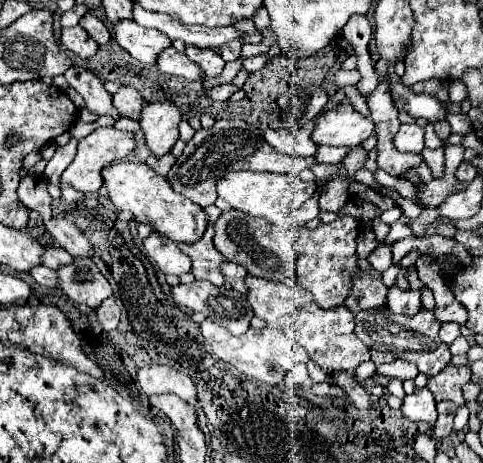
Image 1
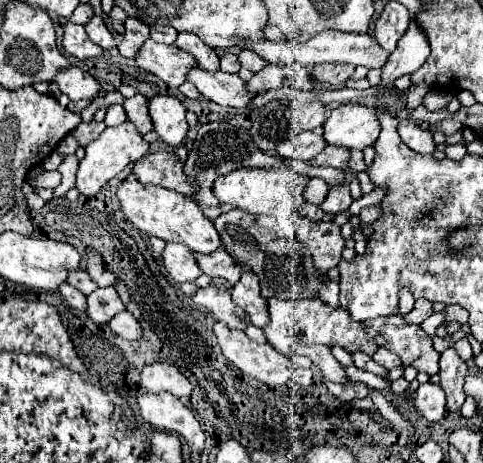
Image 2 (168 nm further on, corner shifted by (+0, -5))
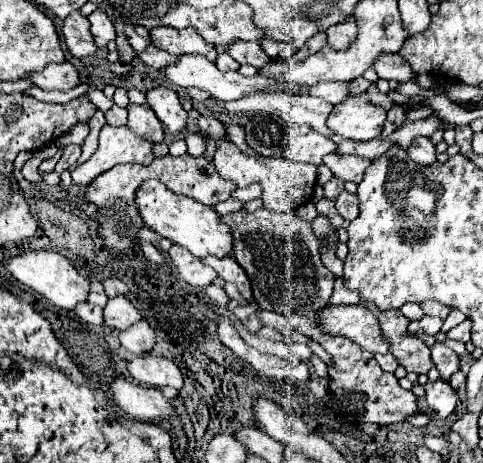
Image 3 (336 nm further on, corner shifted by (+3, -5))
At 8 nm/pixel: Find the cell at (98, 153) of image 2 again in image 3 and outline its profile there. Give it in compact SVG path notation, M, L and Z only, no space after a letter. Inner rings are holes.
M104 126L100 132L98 150L90 160L76 166L72 172L72 180L78 186L92 184L100 174L110 170L116 164L150 164L154 160L152 144L140 136L136 136L128 126Z

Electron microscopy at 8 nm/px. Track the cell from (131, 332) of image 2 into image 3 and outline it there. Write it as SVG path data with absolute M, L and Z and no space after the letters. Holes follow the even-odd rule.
M140 320L138 324L132 324L130 330L128 328L122 330L118 334L118 338L120 338L120 344L126 350L134 352L134 354L150 352L152 346L156 344L156 334L154 334L154 330L150 328L150 324L146 320Z

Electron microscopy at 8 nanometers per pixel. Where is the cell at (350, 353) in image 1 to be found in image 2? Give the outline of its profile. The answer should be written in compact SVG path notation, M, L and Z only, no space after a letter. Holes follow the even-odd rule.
M271 298L269 300L269 316L271 316L271 324L263 328L269 344L279 350L279 352L289 352L293 348L293 344L339 344L343 346L347 352L355 352L361 350L369 356L375 354L377 344L371 338L369 332L365 332L361 322L355 322L351 318L351 314L347 314L347 310L343 308L331 308L325 302L321 302L319 298L313 300L277 300Z

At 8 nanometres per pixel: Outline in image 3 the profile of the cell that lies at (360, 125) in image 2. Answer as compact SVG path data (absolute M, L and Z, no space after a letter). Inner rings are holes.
M350 96L334 106L328 118L328 128L340 138L372 140L380 136L384 120L386 112L380 106L362 102L358 96Z

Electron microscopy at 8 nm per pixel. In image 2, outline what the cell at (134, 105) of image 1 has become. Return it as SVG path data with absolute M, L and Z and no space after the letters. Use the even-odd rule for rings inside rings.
M137 94L133 98L127 98L123 102L123 108L127 112L127 118L135 124L135 128L139 130L139 134L147 134L153 130L153 122L151 122L151 116L149 116L149 108L147 108L147 98Z

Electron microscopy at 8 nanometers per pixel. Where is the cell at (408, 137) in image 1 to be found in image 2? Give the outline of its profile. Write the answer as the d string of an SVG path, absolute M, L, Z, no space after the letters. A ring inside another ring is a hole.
M401 118L399 120L399 136L401 140L415 152L419 154L433 154L435 152L435 142L433 142L433 134L429 130L423 130L419 124L415 124L413 120Z

